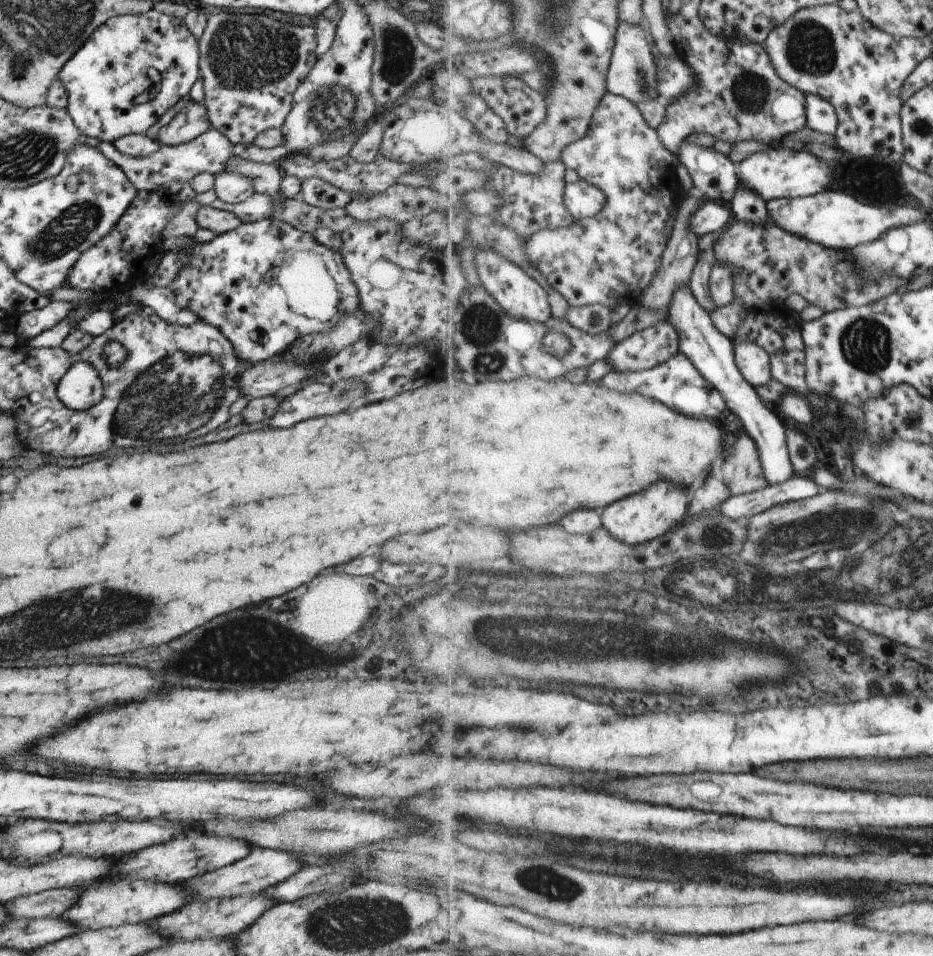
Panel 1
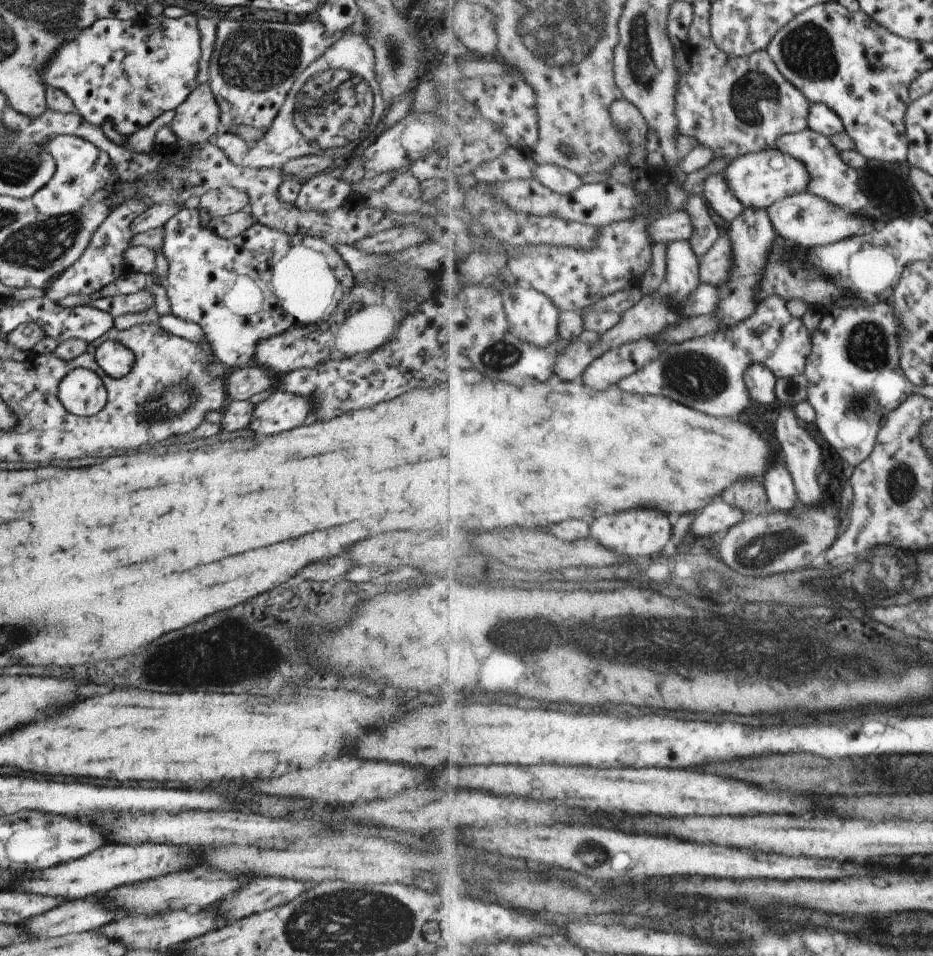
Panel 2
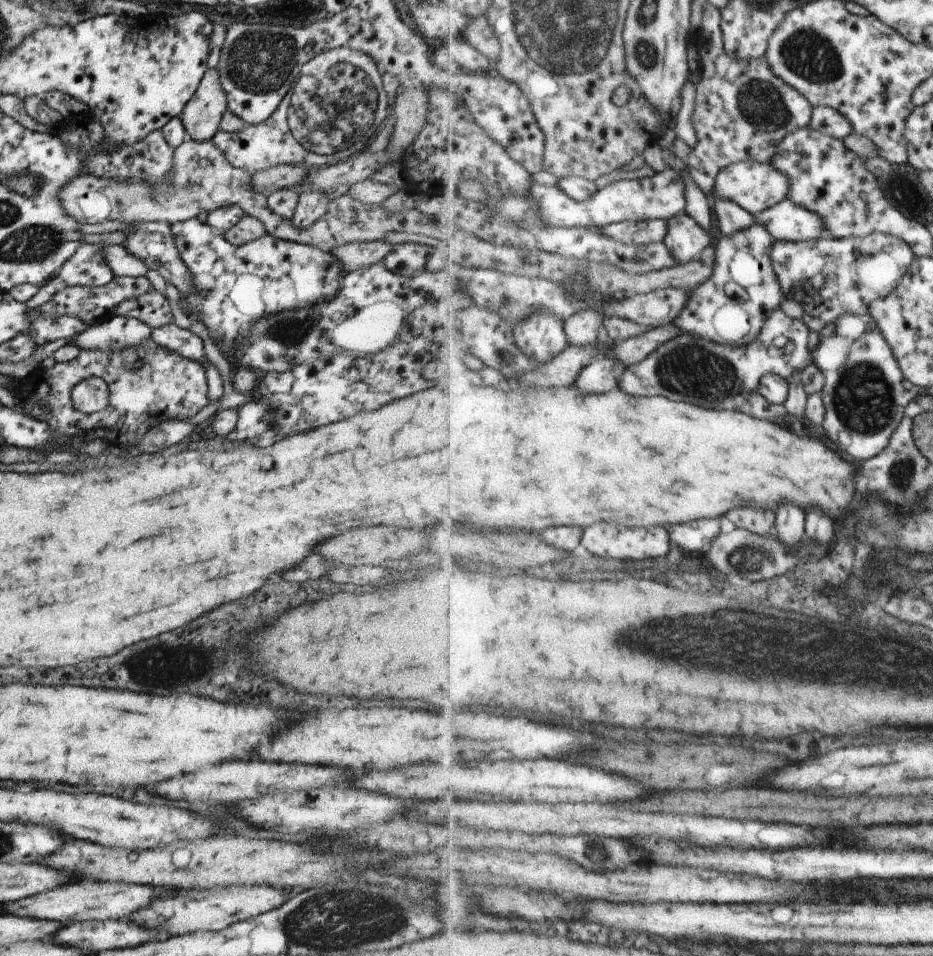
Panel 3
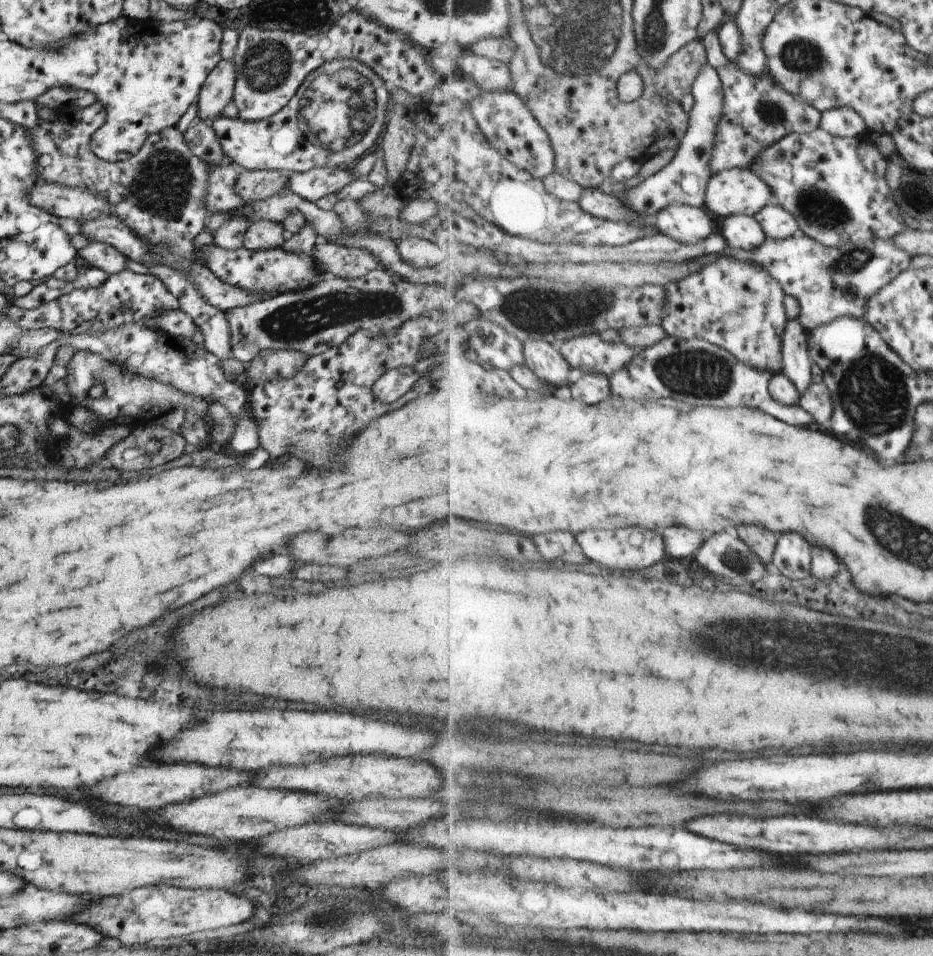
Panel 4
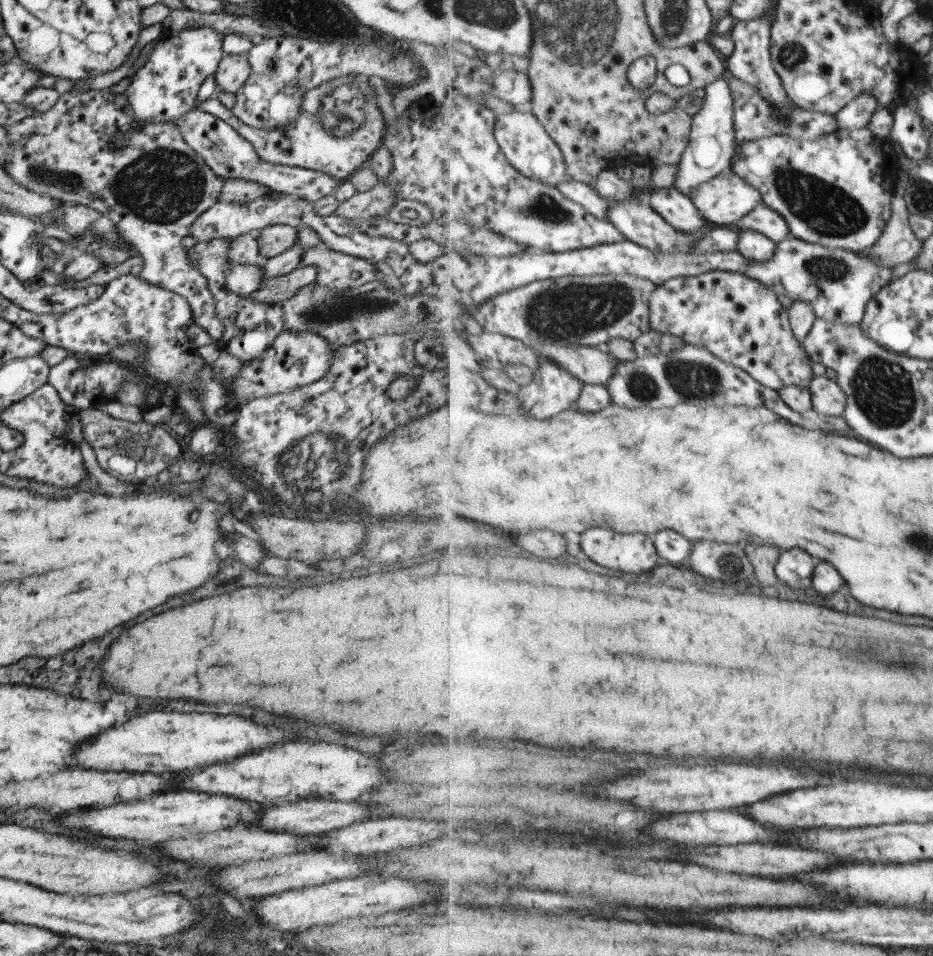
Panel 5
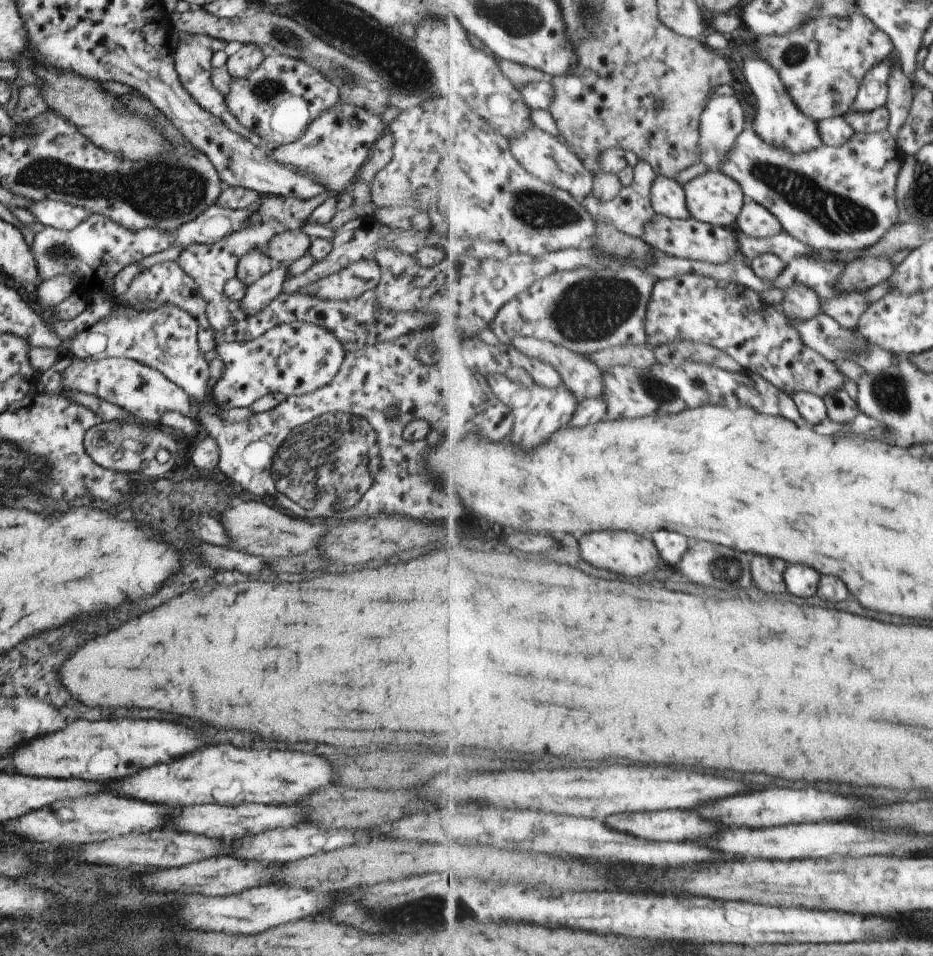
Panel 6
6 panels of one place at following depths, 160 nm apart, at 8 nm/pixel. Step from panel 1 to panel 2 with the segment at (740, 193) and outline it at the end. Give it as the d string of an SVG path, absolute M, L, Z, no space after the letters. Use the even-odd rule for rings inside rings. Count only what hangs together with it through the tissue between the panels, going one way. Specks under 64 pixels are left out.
M745 208L730 224L728 234L733 240L733 256L735 256L732 262L733 274L727 284L718 286L721 302L717 312L714 313L719 316L723 328L745 323L745 320L751 318L757 311L757 306L760 304L757 300L757 286L765 276L765 266L769 263L773 243L779 238L768 210L763 208Z

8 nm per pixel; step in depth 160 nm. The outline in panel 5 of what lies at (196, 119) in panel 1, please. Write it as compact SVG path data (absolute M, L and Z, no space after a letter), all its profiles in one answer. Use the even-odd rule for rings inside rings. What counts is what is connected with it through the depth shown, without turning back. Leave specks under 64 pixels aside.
M246 53L222 55L214 72L218 90L234 93L248 79L250 66Z

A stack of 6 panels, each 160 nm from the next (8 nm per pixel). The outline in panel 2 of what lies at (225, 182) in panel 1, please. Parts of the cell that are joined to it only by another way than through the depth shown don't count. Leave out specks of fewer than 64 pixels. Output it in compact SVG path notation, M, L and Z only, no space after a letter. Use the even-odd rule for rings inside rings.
M223 186L203 196L200 207L207 209L209 217L219 217L246 209L248 202L245 192L239 192L231 186Z

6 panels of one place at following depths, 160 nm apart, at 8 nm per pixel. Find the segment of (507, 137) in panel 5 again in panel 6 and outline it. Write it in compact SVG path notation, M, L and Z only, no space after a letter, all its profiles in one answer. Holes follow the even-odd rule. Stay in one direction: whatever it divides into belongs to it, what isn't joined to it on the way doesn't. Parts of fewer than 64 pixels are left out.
M533 126L527 132L521 132L519 136L509 138L509 146L513 156L519 160L519 164L541 181L556 185L557 188L569 192L579 201L593 193L595 175L585 168L585 164L579 157L557 136L545 132L539 126Z

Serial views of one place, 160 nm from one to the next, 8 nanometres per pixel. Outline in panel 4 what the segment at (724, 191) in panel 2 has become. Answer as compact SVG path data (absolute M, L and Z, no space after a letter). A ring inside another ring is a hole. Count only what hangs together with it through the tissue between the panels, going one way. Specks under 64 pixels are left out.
M731 215L723 220L722 233L729 246L748 251L759 248L768 237L759 221L749 215Z

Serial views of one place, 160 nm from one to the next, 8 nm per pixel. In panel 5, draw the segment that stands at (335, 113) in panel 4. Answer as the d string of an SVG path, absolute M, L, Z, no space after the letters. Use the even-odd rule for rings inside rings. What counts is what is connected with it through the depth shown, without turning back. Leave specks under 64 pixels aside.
M345 76L345 80L329 80L325 88L313 88L303 96L301 114L297 120L273 130L254 129L243 124L216 98L208 98L201 102L196 100L196 107L231 126L241 138L253 145L261 160L271 164L319 171L341 182L366 164L374 150L381 145L386 126L375 98L373 90L355 76ZM317 110L321 120L315 120Z

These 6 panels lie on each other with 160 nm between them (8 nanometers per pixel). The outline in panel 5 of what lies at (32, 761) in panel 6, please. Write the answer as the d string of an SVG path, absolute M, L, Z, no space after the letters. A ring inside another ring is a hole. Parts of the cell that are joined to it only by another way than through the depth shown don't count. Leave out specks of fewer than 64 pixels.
M153 710L141 716L133 716L133 720L125 720L125 724L119 724L117 728L109 728L109 732L101 732L101 736L95 736L93 748L91 748L91 740L81 744L81 748L77 750L77 758L71 762L71 766L79 766L85 770L99 770L99 772L125 770L125 772L177 774L181 770L201 768L213 762L229 762L235 756L241 756L249 750L255 751L257 748L287 738L293 740L293 734L275 728L263 728L237 716L177 714L177 712Z

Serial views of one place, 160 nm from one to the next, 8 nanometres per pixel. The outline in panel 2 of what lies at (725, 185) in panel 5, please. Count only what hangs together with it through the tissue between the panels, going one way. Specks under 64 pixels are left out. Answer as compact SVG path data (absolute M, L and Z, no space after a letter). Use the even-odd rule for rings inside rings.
M777 148L750 153L749 155L733 159L724 170L723 176L725 176L725 180L727 180L729 188L733 190L735 197L745 208L763 208L767 210L775 204L775 202L780 202L789 196L805 193L812 179L811 172L809 172L809 168L805 165L804 161L797 160L797 158L785 154L785 152L781 152L781 150Z

